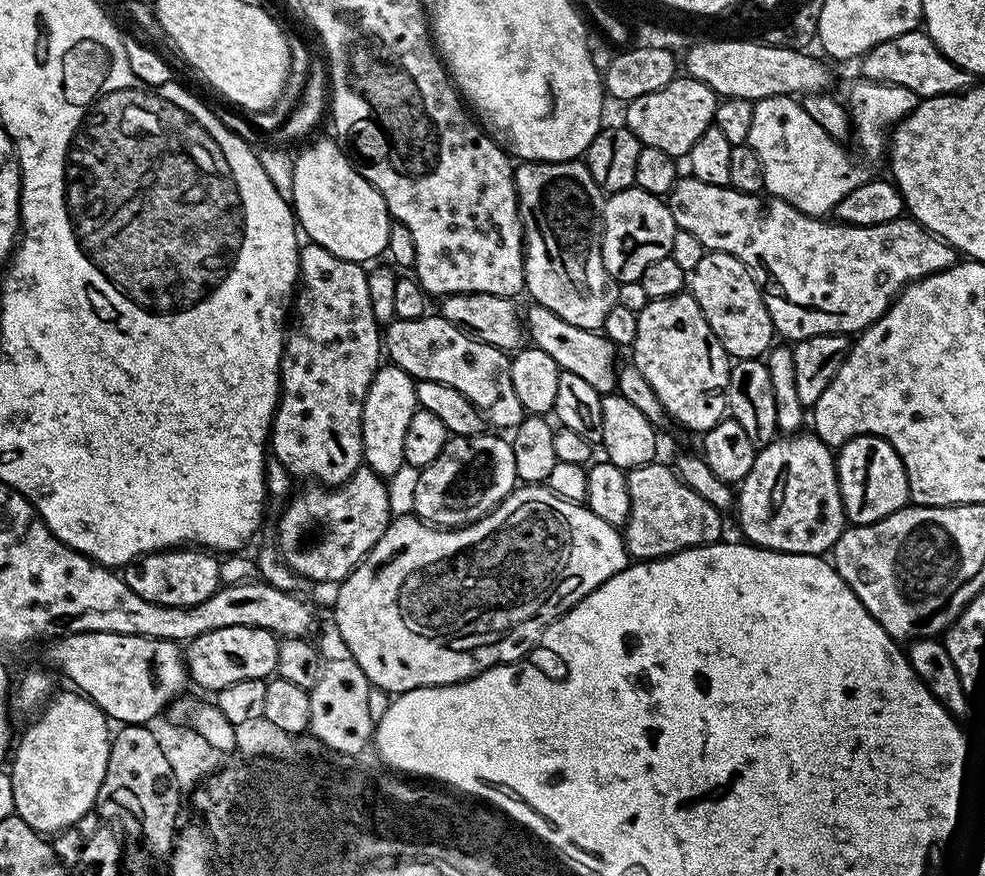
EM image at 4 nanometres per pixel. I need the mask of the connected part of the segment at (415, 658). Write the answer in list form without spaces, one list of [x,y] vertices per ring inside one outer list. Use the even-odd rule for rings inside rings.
[[[521,483],[513,488],[498,507],[475,520],[473,524],[465,524],[463,528],[433,526],[412,514],[402,517],[401,520],[393,519],[382,538],[378,538],[378,542],[372,547],[372,551],[360,561],[360,565],[344,580],[339,581],[336,628],[340,631],[341,642],[348,647],[347,655],[362,668],[362,673],[366,674],[373,689],[381,688],[384,692],[399,694],[415,688],[457,684],[488,668],[495,668],[498,664],[523,661],[529,655],[530,649],[541,643],[542,633],[549,624],[569,612],[586,594],[602,586],[602,582],[627,568],[629,563],[630,557],[628,549],[624,547],[621,529],[610,526],[610,522],[602,522],[602,518],[598,518],[598,514],[594,514],[584,504],[558,498],[558,494],[551,492],[544,484]]]

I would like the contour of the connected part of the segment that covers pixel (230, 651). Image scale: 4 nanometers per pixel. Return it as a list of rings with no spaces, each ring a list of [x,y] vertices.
[[[226,626],[222,630],[210,630],[210,634],[202,634],[190,641],[186,648],[186,663],[188,675],[193,685],[209,688],[212,694],[226,686],[234,686],[234,682],[247,680],[268,680],[276,672],[280,640],[276,633],[268,632],[265,628],[251,628],[250,626]]]

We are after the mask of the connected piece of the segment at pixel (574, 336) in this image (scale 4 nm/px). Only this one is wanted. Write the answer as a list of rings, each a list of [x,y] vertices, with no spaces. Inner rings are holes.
[[[532,302],[529,303],[528,316],[526,312],[526,336],[531,347],[546,350],[550,358],[560,367],[561,372],[578,374],[587,384],[594,386],[594,390],[601,394],[612,394],[617,391],[616,364],[617,345],[608,341],[603,331],[591,332],[582,330],[578,326],[570,326],[570,322],[562,322],[554,310],[546,310],[546,306]]]

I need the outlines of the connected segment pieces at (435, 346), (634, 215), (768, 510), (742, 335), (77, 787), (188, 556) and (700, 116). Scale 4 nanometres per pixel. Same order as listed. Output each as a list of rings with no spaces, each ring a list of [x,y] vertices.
[[[425,314],[418,318],[409,320],[393,319],[382,332],[382,348],[387,359],[391,363],[397,364],[406,374],[410,374],[412,379],[429,380],[430,382],[442,382],[446,386],[454,386],[458,394],[462,394],[477,410],[493,429],[515,430],[522,423],[526,415],[522,402],[518,402],[518,394],[514,394],[514,382],[510,378],[510,366],[512,361],[509,353],[495,348],[489,344],[483,344],[467,336],[462,330],[458,330],[450,322],[446,322],[439,314]]]
[[[635,186],[621,192],[613,192],[604,202],[604,233],[600,235],[602,262],[617,285],[629,284],[635,280],[640,281],[642,274],[654,262],[659,262],[660,259],[672,255],[674,234],[677,231],[676,223],[670,214],[667,203],[661,197]]]
[[[808,430],[799,434],[784,434],[772,443],[763,445],[757,451],[750,474],[746,474],[746,478],[738,485],[738,495],[734,500],[735,512],[740,519],[740,528],[744,531],[743,539],[758,548],[803,556],[820,556],[835,548],[846,527],[846,517],[833,449]]]
[[[705,251],[702,262],[690,274],[690,295],[696,299],[710,330],[719,338],[729,357],[755,360],[773,347],[772,319],[764,305],[764,296],[748,268],[725,252]]]
[[[57,691],[39,709],[37,720],[25,730],[11,757],[15,815],[41,834],[75,828],[83,815],[95,809],[113,746],[110,736],[108,740],[110,721],[104,711],[87,696],[67,691]]]
[[[181,546],[162,552],[149,552],[147,556],[127,565],[122,575],[126,586],[130,586],[138,598],[146,598],[146,602],[167,608],[189,608],[198,606],[198,602],[206,602],[206,598],[222,587],[220,563],[211,551],[195,546]]]
[[[684,74],[662,86],[662,90],[654,90],[654,94],[642,94],[642,98],[627,101],[623,123],[638,137],[643,147],[666,150],[666,154],[684,158],[694,142],[702,138],[704,131],[713,127],[717,103],[715,92]]]

